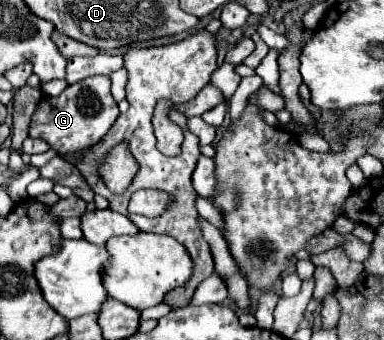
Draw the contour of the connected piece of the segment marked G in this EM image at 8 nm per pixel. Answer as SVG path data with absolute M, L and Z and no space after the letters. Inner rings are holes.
M89 76L77 84L67 86L59 96L43 98L39 102L29 124L29 138L45 140L61 156L101 140L117 116L119 108L109 92L109 76Z

